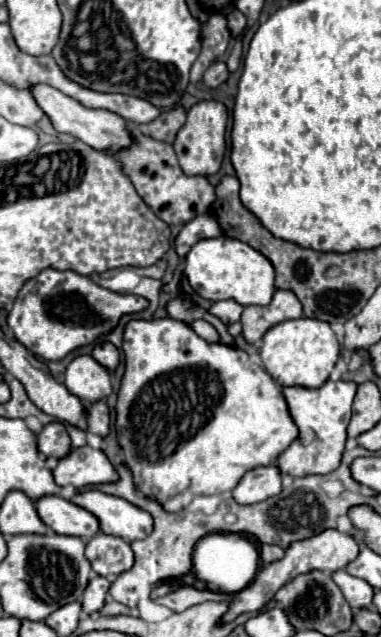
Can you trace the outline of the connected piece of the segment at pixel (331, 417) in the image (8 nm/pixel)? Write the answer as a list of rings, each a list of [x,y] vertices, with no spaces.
[[[328,380],[320,388],[304,388],[304,386],[284,386],[282,394],[288,402],[290,416],[300,430],[300,436],[278,456],[278,468],[288,476],[312,476],[312,474],[330,474],[338,468],[344,442],[346,442],[346,426],[350,422],[350,406],[356,394],[354,382],[334,382]]]

